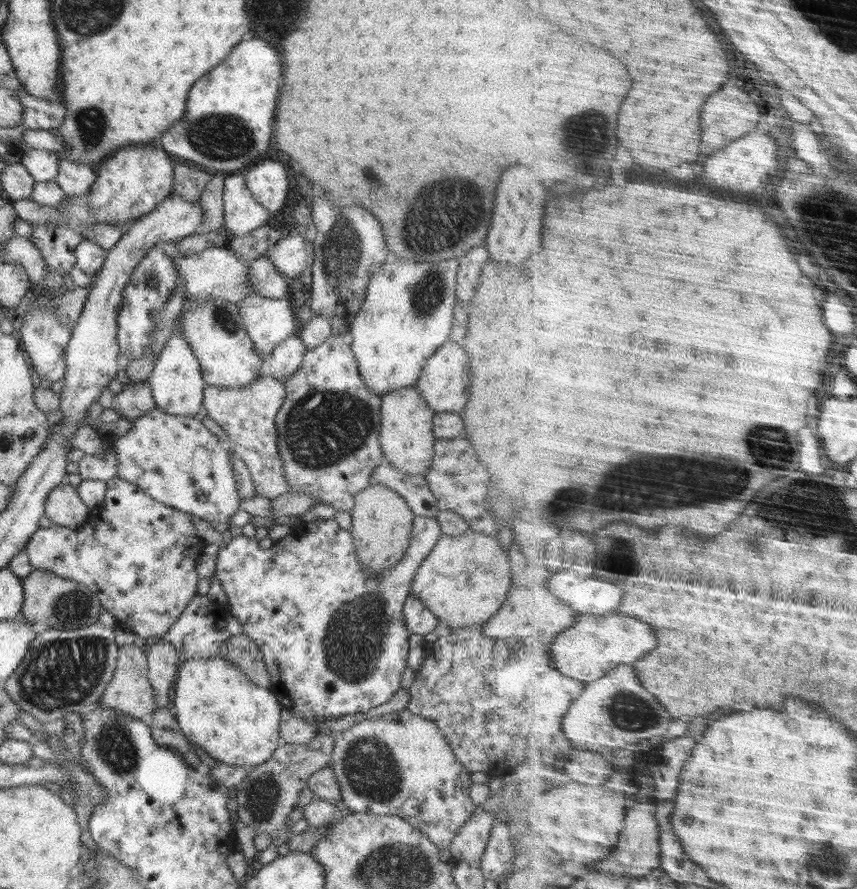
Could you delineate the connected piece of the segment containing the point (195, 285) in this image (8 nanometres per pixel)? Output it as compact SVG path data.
M180 240L172 242L160 242L155 248L162 250L167 256L173 258L177 272L184 278L186 286L186 299L190 302L208 302L214 298L220 298L229 304L240 305L242 300L254 294L252 283L248 279L248 262L241 261L240 257L233 254L225 247L212 247L198 254L181 254L179 250Z

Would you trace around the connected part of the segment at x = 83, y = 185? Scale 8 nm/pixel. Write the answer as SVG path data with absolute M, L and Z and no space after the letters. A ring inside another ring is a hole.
M59 159L59 172L55 182L68 197L87 195L97 180L95 168L70 159Z

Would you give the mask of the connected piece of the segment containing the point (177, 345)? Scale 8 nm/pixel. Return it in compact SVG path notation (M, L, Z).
M181 312L173 323L172 335L157 355L154 369L152 369L152 374L148 377L147 382L156 407L164 409L164 412L172 413L172 415L197 418L203 412L203 390L207 382L202 378L202 369L198 358L190 349L190 343L182 333L184 314L185 312Z

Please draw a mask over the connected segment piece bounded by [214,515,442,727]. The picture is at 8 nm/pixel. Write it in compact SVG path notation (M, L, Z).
M414 515L413 520L413 529L412 534L410 535L410 544L406 551L404 551L404 555L400 557L400 561L396 561L394 563L394 566L390 567L390 569L384 569L384 571L380 571L380 573L376 573L376 571L370 571L370 569L364 569L364 565L360 563L360 559L358 559L358 555L356 555L356 547L354 547L354 537L352 537L352 533L348 530L345 530L344 528L340 527L340 524L335 519L317 519L311 522L301 522L296 525L291 526L291 533L285 536L284 538L278 539L275 541L275 543L268 549L262 549L258 546L258 540L256 537L248 538L244 535L241 535L239 537L234 537L230 542L226 545L220 548L218 550L217 558L216 558L216 566L215 566L215 572L214 575L220 579L220 583L222 583L222 589L224 589L225 595L227 596L227 602L230 604L230 614L232 616L236 616L238 618L239 622L243 626L243 634L247 637L250 637L256 645L258 645L259 650L263 654L264 663L267 665L268 673L270 674L271 679L271 692L273 694L276 694L276 696L279 697L278 703L280 703L280 706L288 709L288 711L292 712L297 717L300 717L304 721L306 721L308 724L311 724L312 726L315 726L314 721L316 720L316 717L326 717L327 718L339 718L342 717L342 715L355 715L358 712L366 713L369 712L372 707L380 706L381 704L384 704L385 702L388 702L390 698L393 698L394 694L398 692L401 688L401 682L402 682L402 672L405 670L405 667L407 666L407 659L409 657L409 643L408 638L410 638L410 631L406 629L406 623L404 622L404 613L402 612L404 608L405 600L408 598L408 595L411 594L410 590L412 590L412 580L414 580L414 576L416 576L416 570L420 568L420 564L422 564L422 561L426 556L428 556L428 553L432 550L432 547L438 542L438 539L440 538L440 535L442 535L441 528L439 527L439 524L437 523L437 520L434 518L428 518L428 516L418 516Z

